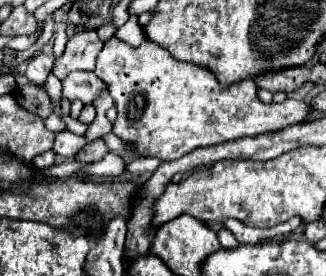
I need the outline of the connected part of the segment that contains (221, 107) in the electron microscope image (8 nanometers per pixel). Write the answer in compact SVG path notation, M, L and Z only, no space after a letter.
M112 36L100 52L94 74L108 84L108 90L116 102L118 118L112 124L112 132L130 148L134 148L136 156L154 156L162 162L178 160L196 148L206 148L206 146L214 146L246 136L286 130L288 126L306 122L310 114L308 104L300 106L300 100L286 100L282 104L260 102L260 98L256 96L256 84L252 80L244 80L224 88L212 76L212 72L206 72L204 68L186 62L176 62L164 48L154 46L154 42L148 40L144 40L138 48L132 48L124 42L118 42Z

